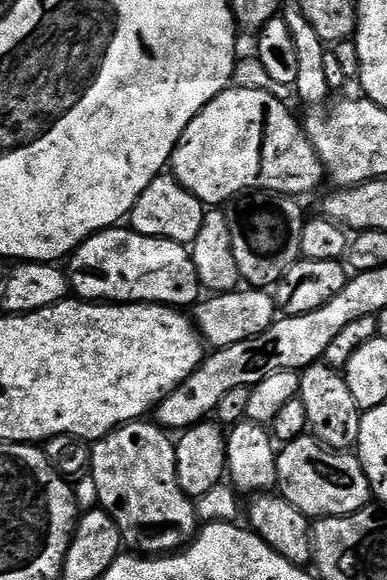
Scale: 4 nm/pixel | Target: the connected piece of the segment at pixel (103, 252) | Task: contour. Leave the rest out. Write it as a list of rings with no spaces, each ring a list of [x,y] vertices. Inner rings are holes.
[[[127,226],[95,233],[71,253],[69,263],[65,271],[70,291],[84,302],[166,304],[187,310],[201,300],[201,285],[190,247],[172,240],[142,236]]]

